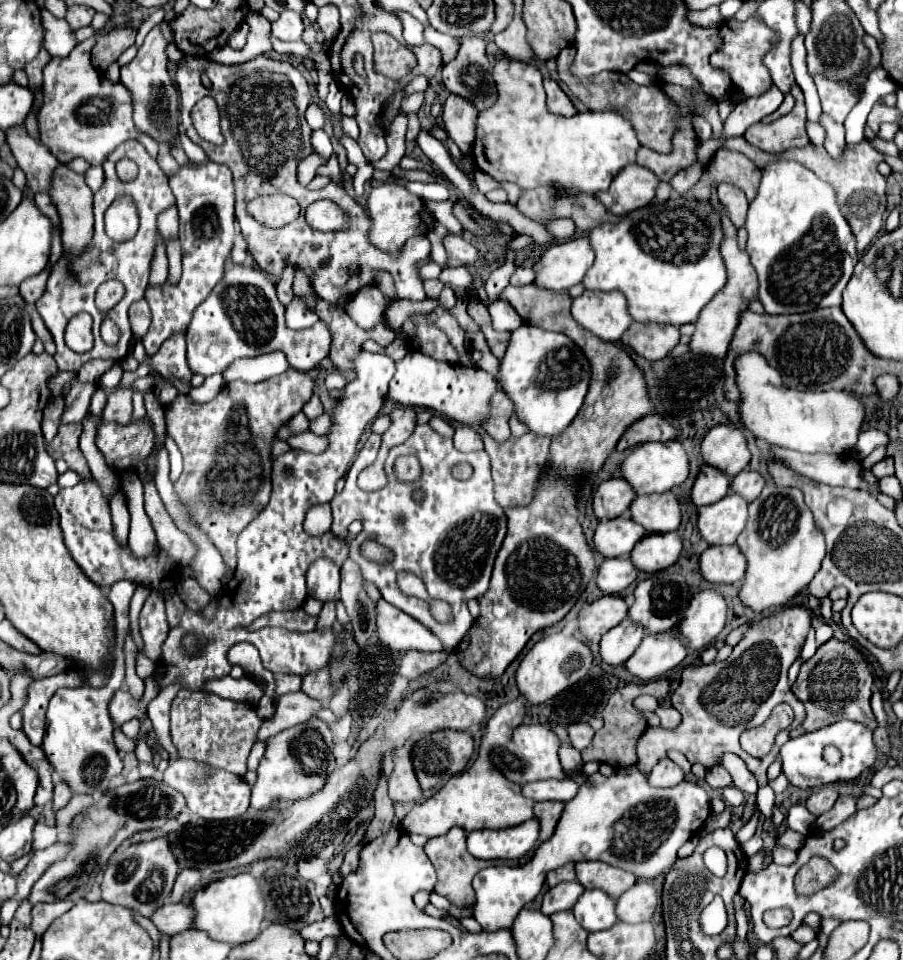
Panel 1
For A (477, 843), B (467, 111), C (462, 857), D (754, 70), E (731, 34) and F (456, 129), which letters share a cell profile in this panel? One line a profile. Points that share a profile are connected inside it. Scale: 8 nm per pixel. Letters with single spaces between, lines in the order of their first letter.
A
B F
C
D E

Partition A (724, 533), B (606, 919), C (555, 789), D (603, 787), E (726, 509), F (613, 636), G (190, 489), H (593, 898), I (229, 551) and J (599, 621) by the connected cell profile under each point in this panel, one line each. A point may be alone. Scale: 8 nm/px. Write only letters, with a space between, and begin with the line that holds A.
A E
B H
C
D
F
G I
J

